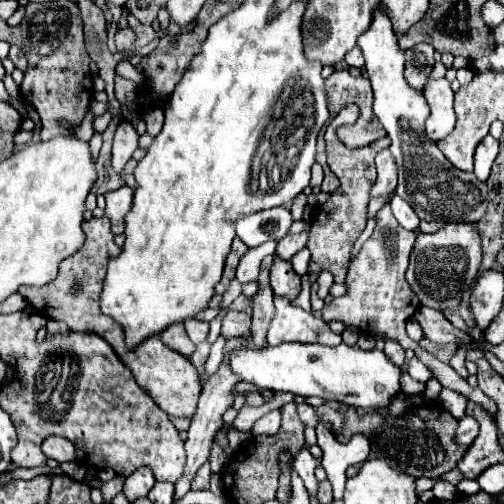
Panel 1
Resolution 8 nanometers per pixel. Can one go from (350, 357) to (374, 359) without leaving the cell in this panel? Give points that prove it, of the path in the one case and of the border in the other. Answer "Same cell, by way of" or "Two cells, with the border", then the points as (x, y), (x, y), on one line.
Same cell, by way of (362, 359)

